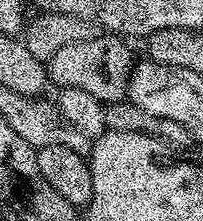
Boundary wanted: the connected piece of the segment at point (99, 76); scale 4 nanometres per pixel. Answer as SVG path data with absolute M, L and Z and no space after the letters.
M102 34L91 42L71 42L47 61L50 81L61 88L79 88L87 94L95 94L102 104L113 104L126 99L129 90L129 74L135 67L133 52L126 41L117 34Z

